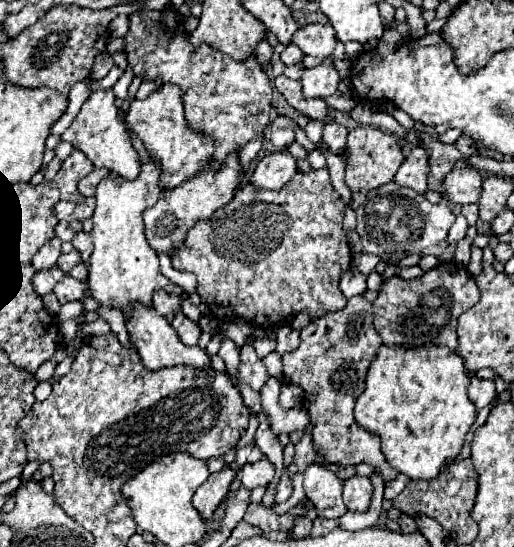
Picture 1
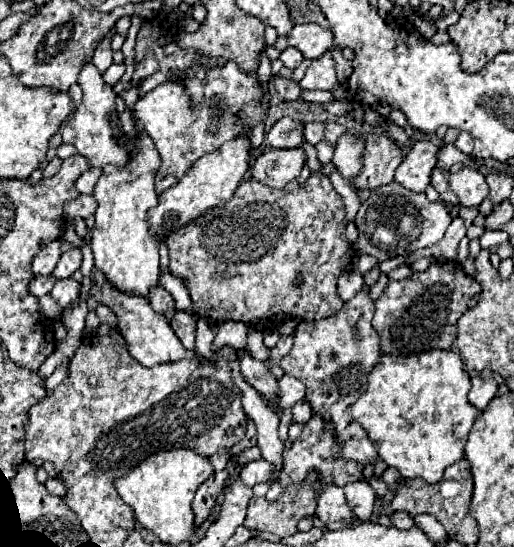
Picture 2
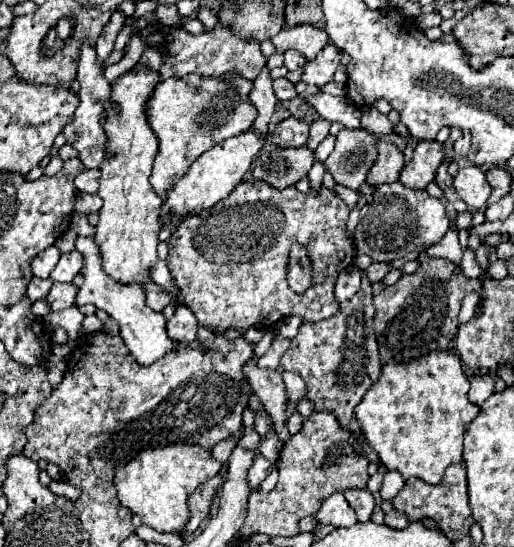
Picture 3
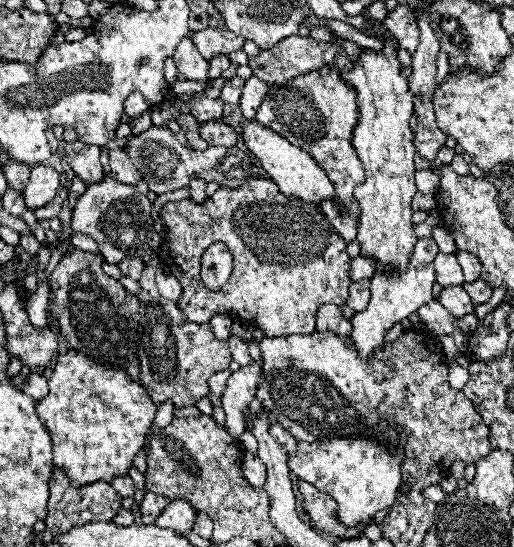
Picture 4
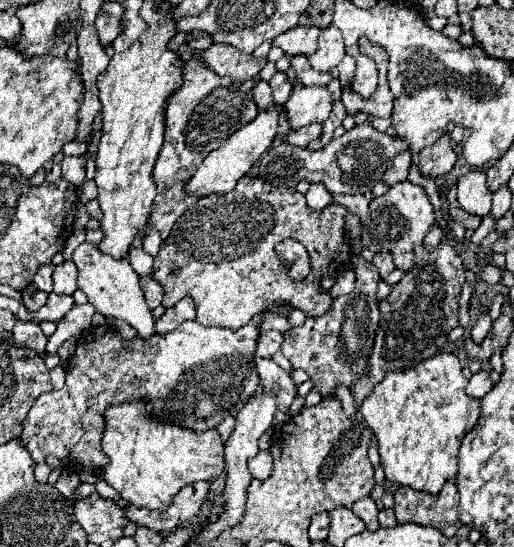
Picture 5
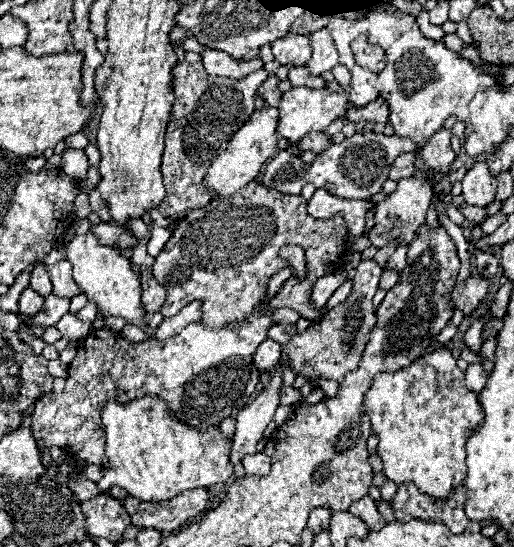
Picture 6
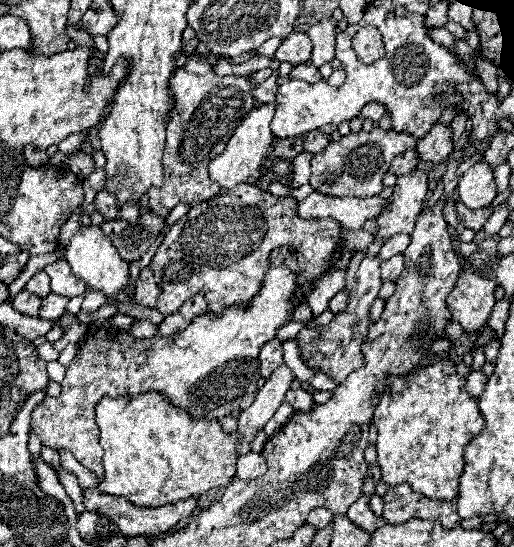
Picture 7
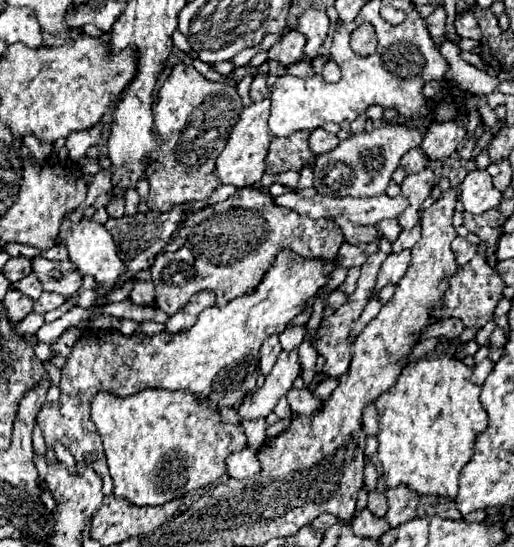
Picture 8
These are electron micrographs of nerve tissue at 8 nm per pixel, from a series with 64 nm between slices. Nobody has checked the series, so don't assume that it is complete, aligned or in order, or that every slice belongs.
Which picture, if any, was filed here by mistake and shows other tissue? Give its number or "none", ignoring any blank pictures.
none

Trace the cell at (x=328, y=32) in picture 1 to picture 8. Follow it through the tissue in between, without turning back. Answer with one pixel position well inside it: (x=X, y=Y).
(x=289, y=50)

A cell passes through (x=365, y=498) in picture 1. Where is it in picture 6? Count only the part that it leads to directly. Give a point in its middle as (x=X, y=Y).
(x=367, y=509)

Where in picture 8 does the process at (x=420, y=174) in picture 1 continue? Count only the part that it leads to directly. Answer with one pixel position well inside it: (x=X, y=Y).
(x=444, y=138)

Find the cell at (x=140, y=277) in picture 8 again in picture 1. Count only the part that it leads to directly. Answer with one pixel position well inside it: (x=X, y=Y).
(x=164, y=303)

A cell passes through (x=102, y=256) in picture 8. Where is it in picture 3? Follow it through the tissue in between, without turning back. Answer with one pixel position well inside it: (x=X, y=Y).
(x=145, y=332)

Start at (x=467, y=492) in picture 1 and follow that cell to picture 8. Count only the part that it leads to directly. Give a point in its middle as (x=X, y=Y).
(x=404, y=505)

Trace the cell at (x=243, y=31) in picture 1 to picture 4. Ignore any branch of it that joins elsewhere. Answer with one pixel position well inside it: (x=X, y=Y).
(x=298, y=55)

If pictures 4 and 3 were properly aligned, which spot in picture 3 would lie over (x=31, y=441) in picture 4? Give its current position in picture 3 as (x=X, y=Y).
(x=482, y=441)

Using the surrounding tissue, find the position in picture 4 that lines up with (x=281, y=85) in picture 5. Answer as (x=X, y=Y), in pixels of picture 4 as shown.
(x=235, y=88)

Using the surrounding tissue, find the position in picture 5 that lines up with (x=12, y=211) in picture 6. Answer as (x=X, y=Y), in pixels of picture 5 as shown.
(x=15, y=222)

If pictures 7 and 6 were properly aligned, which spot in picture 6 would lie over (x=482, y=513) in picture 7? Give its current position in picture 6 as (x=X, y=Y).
(x=488, y=514)

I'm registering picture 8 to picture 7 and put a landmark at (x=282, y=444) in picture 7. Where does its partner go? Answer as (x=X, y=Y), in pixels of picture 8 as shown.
(x=281, y=445)

